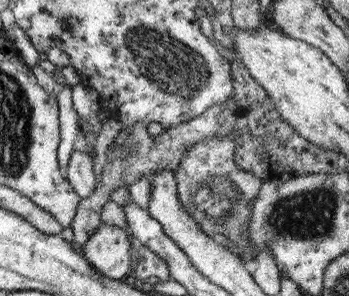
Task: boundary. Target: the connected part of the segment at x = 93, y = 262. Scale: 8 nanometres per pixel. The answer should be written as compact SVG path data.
M100 222L97 230L83 244L81 254L87 266L99 276L111 280L127 279L129 275L129 236L127 229L107 226Z

